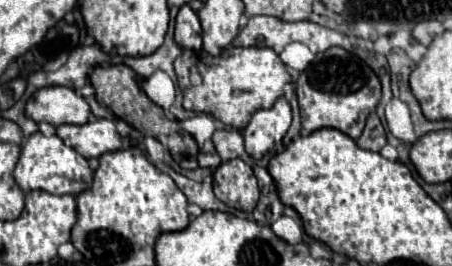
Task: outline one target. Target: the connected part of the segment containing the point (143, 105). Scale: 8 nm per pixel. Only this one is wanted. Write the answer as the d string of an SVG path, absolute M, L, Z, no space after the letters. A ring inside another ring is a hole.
M111 65L107 69L97 67L89 79L91 79L91 85L95 87L97 101L103 103L105 107L109 107L117 119L123 119L125 123L129 123L131 127L141 131L143 135L151 135L165 145L169 135L179 131L179 123L167 119L165 111L159 105L155 105L153 101L149 101L149 97L141 91L141 87L137 83L137 75L133 73L131 67L127 67L127 65Z

